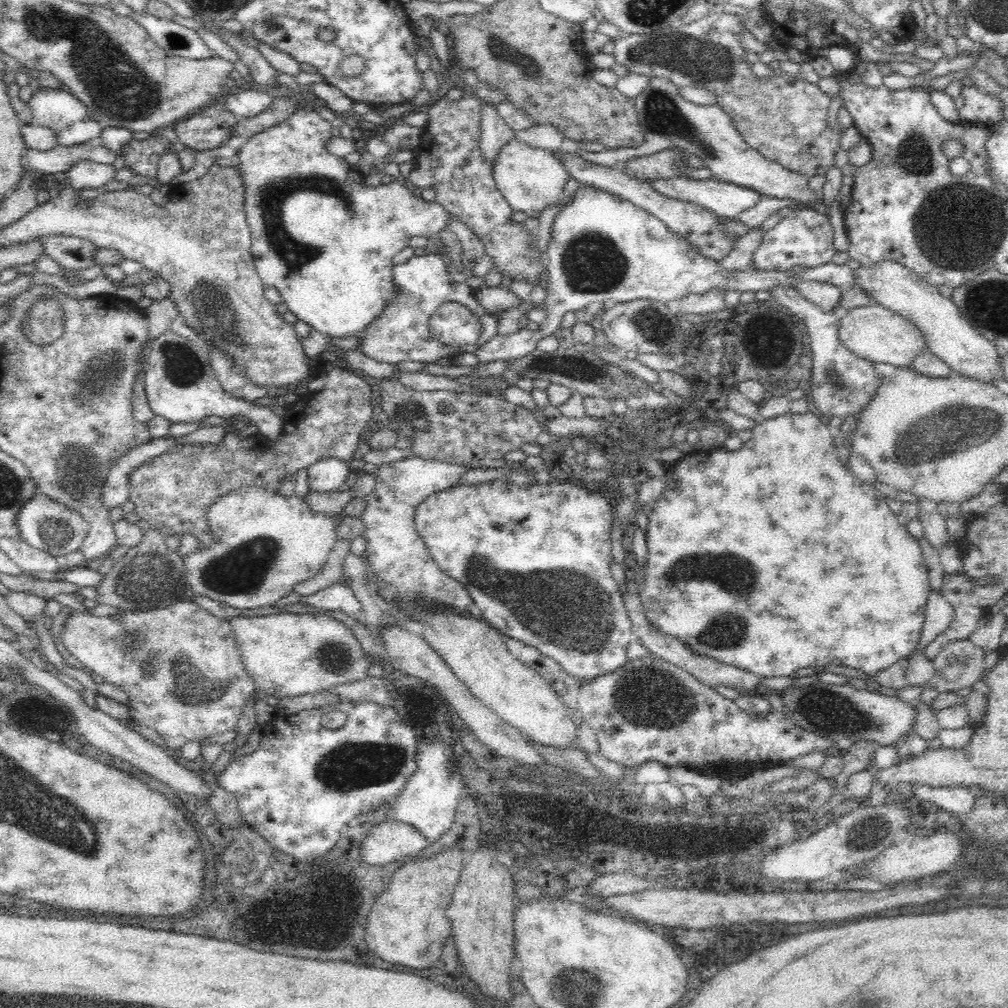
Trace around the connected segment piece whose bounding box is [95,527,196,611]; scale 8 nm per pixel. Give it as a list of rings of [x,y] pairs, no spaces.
[[[145,527],[141,543],[131,547],[130,552],[104,575],[95,598],[99,604],[119,606],[124,611],[147,611],[178,601],[193,601],[196,594],[183,578],[186,572],[183,559],[169,552],[165,539],[158,529]]]

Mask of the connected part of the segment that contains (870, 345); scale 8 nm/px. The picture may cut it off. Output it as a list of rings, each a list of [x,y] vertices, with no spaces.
[[[880,305],[856,307],[840,319],[840,342],[858,358],[874,363],[911,369],[914,359],[927,348],[922,331],[909,318]]]

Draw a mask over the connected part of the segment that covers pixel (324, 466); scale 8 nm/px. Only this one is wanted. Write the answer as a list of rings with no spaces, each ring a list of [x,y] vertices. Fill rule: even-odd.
[[[334,458],[321,460],[307,470],[308,490],[314,493],[340,490],[346,484],[350,471],[344,461]]]

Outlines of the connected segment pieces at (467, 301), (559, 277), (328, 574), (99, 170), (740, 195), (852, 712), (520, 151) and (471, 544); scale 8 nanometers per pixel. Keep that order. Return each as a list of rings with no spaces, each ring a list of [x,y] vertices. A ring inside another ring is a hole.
[[[432,252],[428,255],[414,255],[408,262],[393,266],[395,291],[389,300],[389,305],[370,326],[359,335],[362,343],[359,350],[375,362],[390,364],[400,362],[420,362],[422,364],[436,363],[443,357],[455,356],[460,352],[475,353],[485,342],[498,335],[498,321],[494,314],[489,314],[480,304],[475,290],[465,282],[454,281],[442,254]],[[461,301],[483,322],[484,332],[474,345],[455,347],[443,345],[434,339],[429,331],[429,318],[434,310],[444,302]]]
[[[580,187],[576,192],[576,197],[574,201],[571,202],[562,213],[556,218],[556,221],[551,228],[551,240],[549,242],[549,247],[547,251],[546,258],[546,269],[547,269],[547,295],[544,300],[545,305],[545,318],[539,324],[539,333],[545,337],[550,334],[556,332],[556,330],[560,326],[560,322],[562,322],[562,318],[564,318],[564,314],[568,314],[568,312],[574,312],[574,310],[580,310],[580,308],[585,308],[588,304],[594,304],[594,302],[598,302],[598,304],[613,306],[620,303],[630,302],[632,300],[638,299],[652,299],[658,300],[662,304],[667,304],[670,300],[677,300],[685,297],[688,294],[706,294],[708,290],[712,290],[712,288],[729,288],[729,290],[740,290],[740,292],[758,292],[758,290],[772,290],[778,287],[786,287],[786,288],[795,288],[798,283],[801,282],[823,282],[832,286],[837,286],[842,292],[846,292],[851,288],[857,286],[857,282],[855,282],[855,269],[846,265],[846,264],[837,264],[834,261],[826,262],[826,264],[818,265],[818,266],[810,266],[810,267],[802,267],[798,272],[789,271],[758,271],[756,268],[748,269],[747,271],[735,272],[735,273],[726,273],[724,271],[724,267],[720,265],[718,261],[710,261],[709,258],[704,258],[692,245],[688,245],[688,241],[682,239],[682,237],[678,237],[678,235],[670,232],[668,228],[660,221],[658,218],[647,214],[644,210],[637,208],[634,204],[614,195],[612,197],[612,193],[607,193],[606,191],[596,191],[596,189],[592,189],[592,187]]]
[[[336,541],[332,547],[326,565],[314,576],[301,584],[294,586],[293,592],[301,597],[310,596],[315,592],[322,591],[338,584],[342,578],[342,568],[344,568],[344,558],[350,551],[350,541]]]
[[[80,160],[70,164],[60,177],[66,184],[77,190],[84,188],[100,188],[110,182],[117,173],[109,164],[98,163],[92,160]]]
[[[680,177],[652,181],[650,185],[660,194],[705,206],[707,210],[720,215],[720,217],[726,217],[726,219],[736,219],[738,215],[754,208],[764,198],[764,194],[760,194],[757,190],[722,182],[718,179],[694,180]]]
[[[814,680],[810,685],[780,693],[789,718],[795,725],[830,739],[827,756],[843,755],[855,742],[868,741],[878,746],[892,746],[901,742],[916,725],[917,704],[905,702],[897,696],[858,689],[852,684],[836,685]]]
[[[514,139],[502,150],[498,163],[493,164],[493,177],[497,189],[512,211],[522,212],[528,219],[538,220],[544,210],[564,202],[564,186],[570,173],[553,153],[527,146]]]
[[[555,476],[554,481],[548,485],[538,483],[526,490],[520,489],[512,482],[495,479],[475,485],[458,484],[429,496],[416,509],[415,525],[418,534],[428,547],[431,558],[438,564],[442,572],[466,587],[476,606],[482,610],[484,622],[503,634],[504,637],[516,638],[528,646],[534,646],[544,656],[553,658],[563,670],[564,675],[573,676],[576,682],[582,684],[621,669],[628,662],[626,656],[628,646],[636,638],[619,585],[609,570],[610,563],[613,562],[610,546],[611,510],[610,502],[604,491],[588,489],[582,484],[573,483],[560,476]]]

